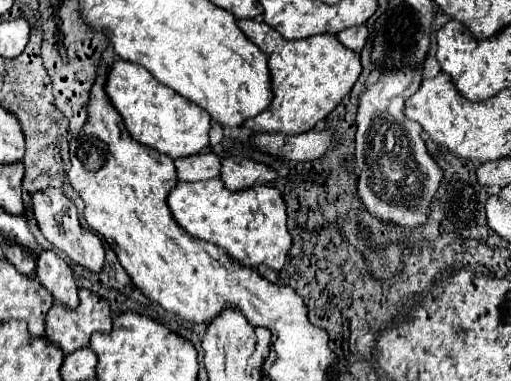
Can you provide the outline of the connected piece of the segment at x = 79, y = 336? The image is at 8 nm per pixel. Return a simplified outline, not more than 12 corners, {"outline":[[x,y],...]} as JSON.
{"outline":[[79,289],[79,307],[55,301],[45,337],[65,355],[111,331],[109,303]]}

